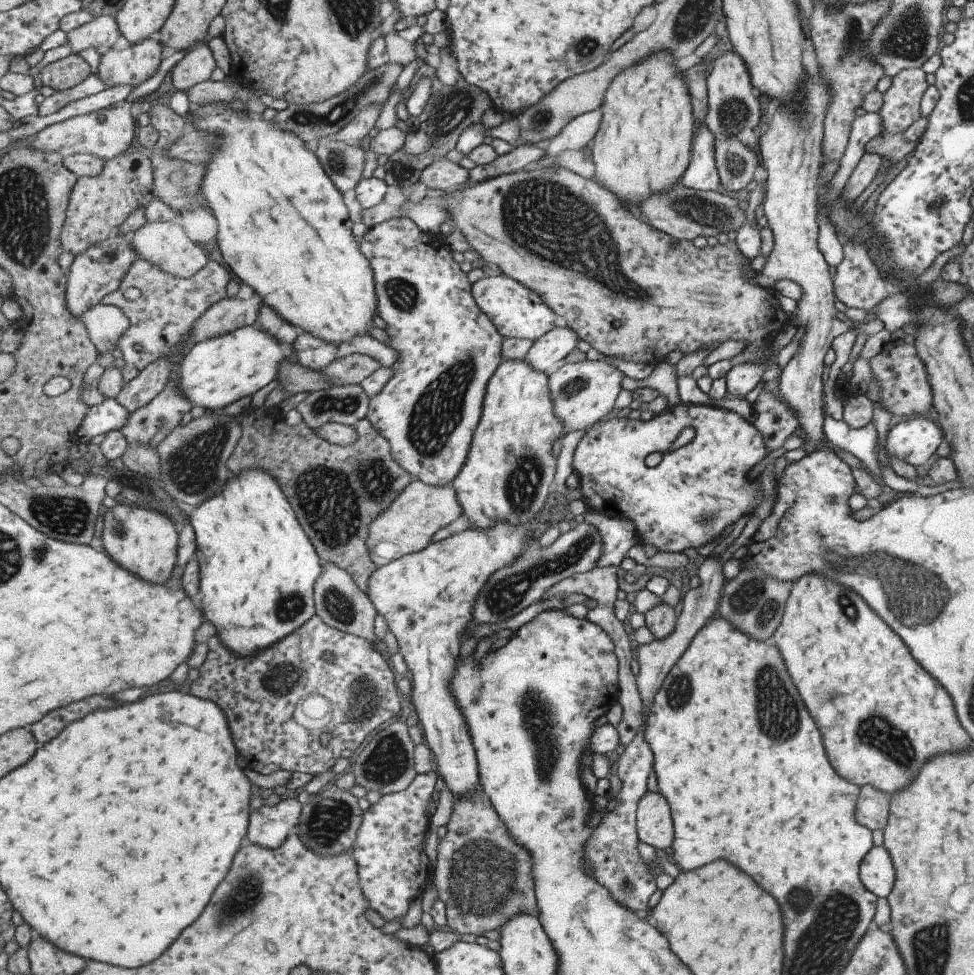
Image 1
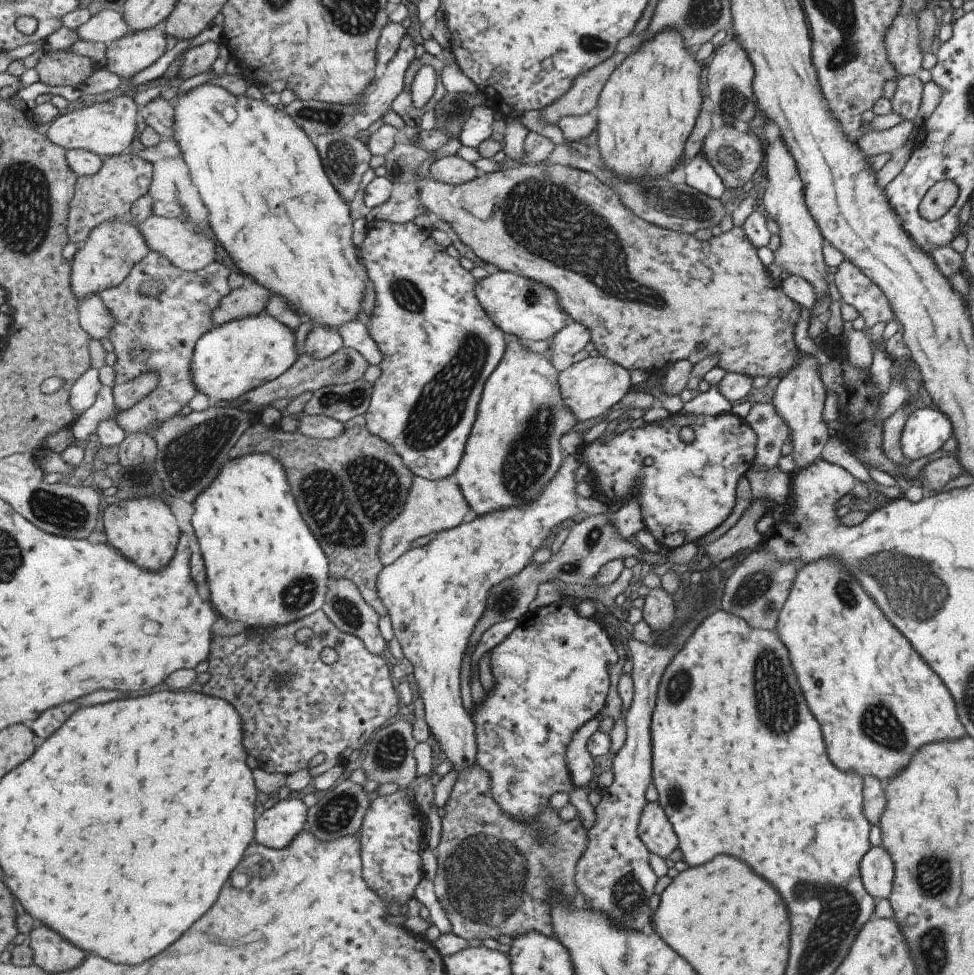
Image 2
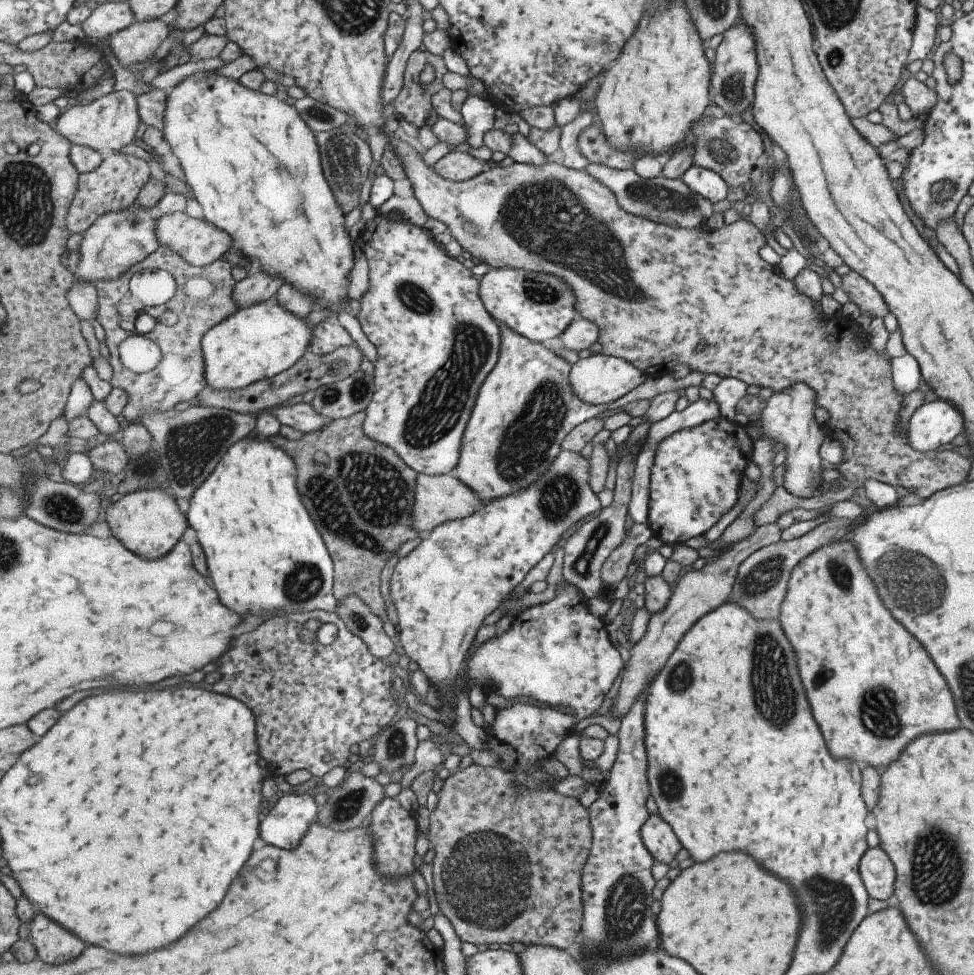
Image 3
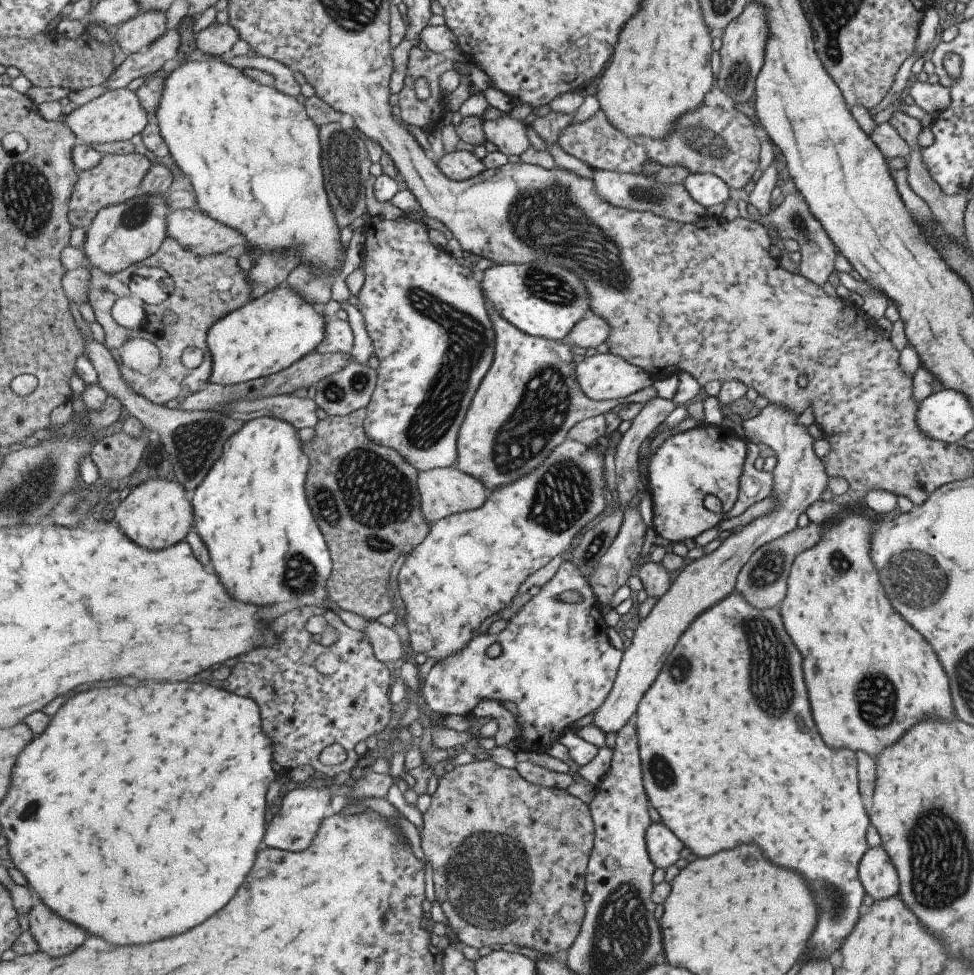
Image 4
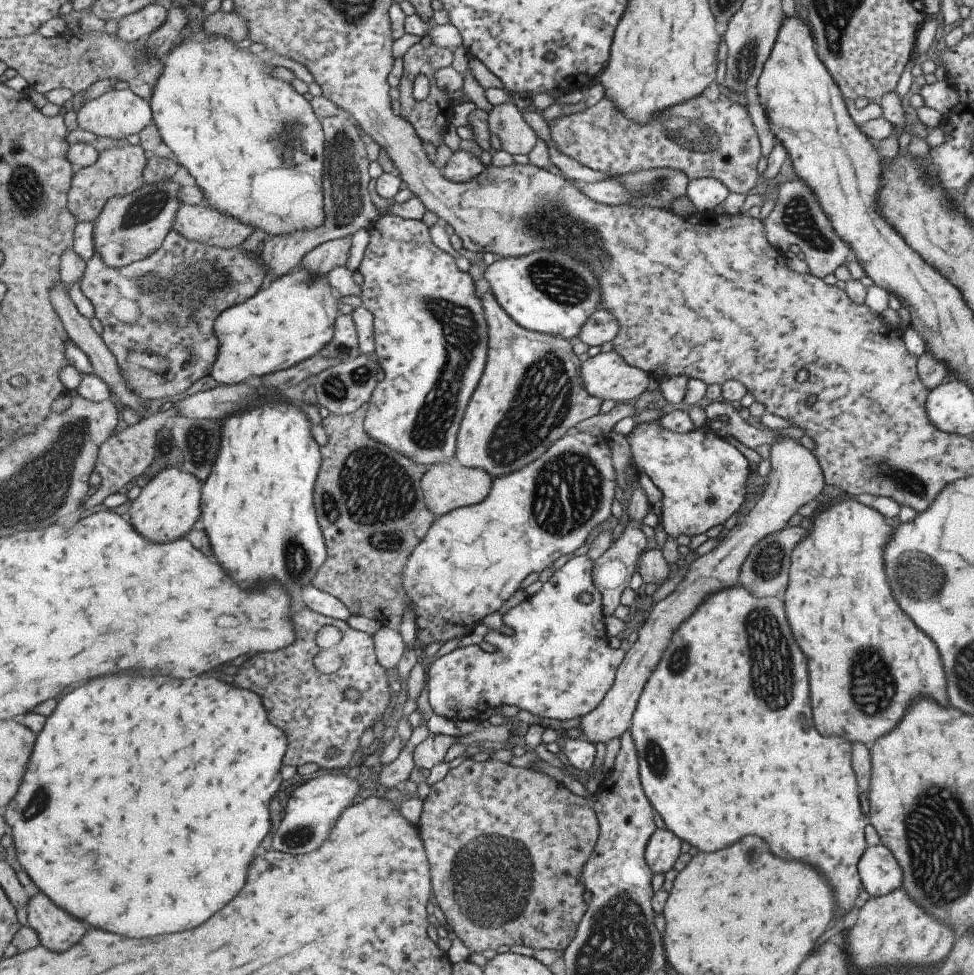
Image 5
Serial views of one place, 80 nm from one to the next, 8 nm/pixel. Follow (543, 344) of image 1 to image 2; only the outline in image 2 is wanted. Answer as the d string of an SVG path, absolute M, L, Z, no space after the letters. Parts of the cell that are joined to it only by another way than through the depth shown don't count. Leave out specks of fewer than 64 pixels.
M571 322L560 328L549 342L547 352L543 354L547 360L551 360L555 354L570 354L579 352L589 341L589 331L579 323Z

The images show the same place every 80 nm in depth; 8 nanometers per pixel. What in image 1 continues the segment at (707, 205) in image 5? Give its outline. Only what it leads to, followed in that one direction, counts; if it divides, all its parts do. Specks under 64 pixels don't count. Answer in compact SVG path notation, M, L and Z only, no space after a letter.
M694 122L693 134L690 146L690 161L680 178L680 184L694 191L715 191L720 184L714 161L715 138L712 132L703 123L695 126Z

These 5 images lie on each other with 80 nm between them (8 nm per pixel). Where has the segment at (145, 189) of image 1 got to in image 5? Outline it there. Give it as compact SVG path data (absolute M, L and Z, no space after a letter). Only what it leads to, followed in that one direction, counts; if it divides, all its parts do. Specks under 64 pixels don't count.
M120 144L118 148L111 148L100 152L98 161L91 166L78 169L76 178L72 180L72 190L69 192L69 210L76 216L79 223L94 222L96 218L103 212L104 206L113 200L114 197L124 197L132 195L134 192L144 188L146 184L144 179L144 170L148 166L149 154L144 150L141 144L130 145Z

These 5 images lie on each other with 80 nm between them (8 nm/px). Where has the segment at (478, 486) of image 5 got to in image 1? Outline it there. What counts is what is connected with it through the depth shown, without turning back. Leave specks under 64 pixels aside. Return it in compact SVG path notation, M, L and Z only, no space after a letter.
M413 479L408 487L371 523L367 548L372 561L378 567L392 563L405 555L421 552L433 543L433 536L455 522L463 514L456 489L451 484L434 487L419 479Z

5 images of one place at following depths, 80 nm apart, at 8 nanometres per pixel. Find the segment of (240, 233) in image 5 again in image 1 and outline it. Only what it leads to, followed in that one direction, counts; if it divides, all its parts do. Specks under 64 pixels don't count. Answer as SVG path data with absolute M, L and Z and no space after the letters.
M161 221L149 223L131 235L132 248L138 255L137 259L143 259L154 264L164 273L180 279L190 279L209 264L209 258L201 245L195 244L189 238L179 223L173 221Z

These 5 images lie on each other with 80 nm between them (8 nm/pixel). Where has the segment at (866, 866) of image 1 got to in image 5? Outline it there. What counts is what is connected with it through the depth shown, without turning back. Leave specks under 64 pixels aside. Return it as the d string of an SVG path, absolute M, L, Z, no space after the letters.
M868 845L857 861L860 885L870 897L889 894L900 886L902 870L885 846Z

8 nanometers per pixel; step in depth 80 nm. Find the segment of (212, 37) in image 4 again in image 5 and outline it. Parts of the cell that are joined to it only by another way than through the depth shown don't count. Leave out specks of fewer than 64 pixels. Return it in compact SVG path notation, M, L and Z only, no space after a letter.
M220 10L204 21L203 30L209 37L225 37L235 43L249 38L247 21L235 10L229 13Z

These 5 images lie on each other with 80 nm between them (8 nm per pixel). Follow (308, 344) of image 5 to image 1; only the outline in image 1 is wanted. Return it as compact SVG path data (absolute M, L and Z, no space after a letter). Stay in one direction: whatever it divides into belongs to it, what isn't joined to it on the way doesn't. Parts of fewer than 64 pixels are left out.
M253 327L240 328L212 341L203 341L195 347L193 352L184 358L178 370L176 386L190 400L192 406L202 406L205 412L217 411L229 404L235 404L245 396L253 396L267 384L271 384L275 378L278 378L278 372L284 360L285 354L281 350L281 343L276 338L267 334L262 328L259 330Z

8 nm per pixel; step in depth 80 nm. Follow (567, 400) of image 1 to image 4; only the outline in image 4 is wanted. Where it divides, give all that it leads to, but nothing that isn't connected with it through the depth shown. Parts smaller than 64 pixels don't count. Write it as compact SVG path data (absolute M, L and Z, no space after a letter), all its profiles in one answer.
M609 352L583 357L576 366L576 381L581 392L594 401L616 401L636 393L652 384L652 378L637 366L625 362L620 356Z

